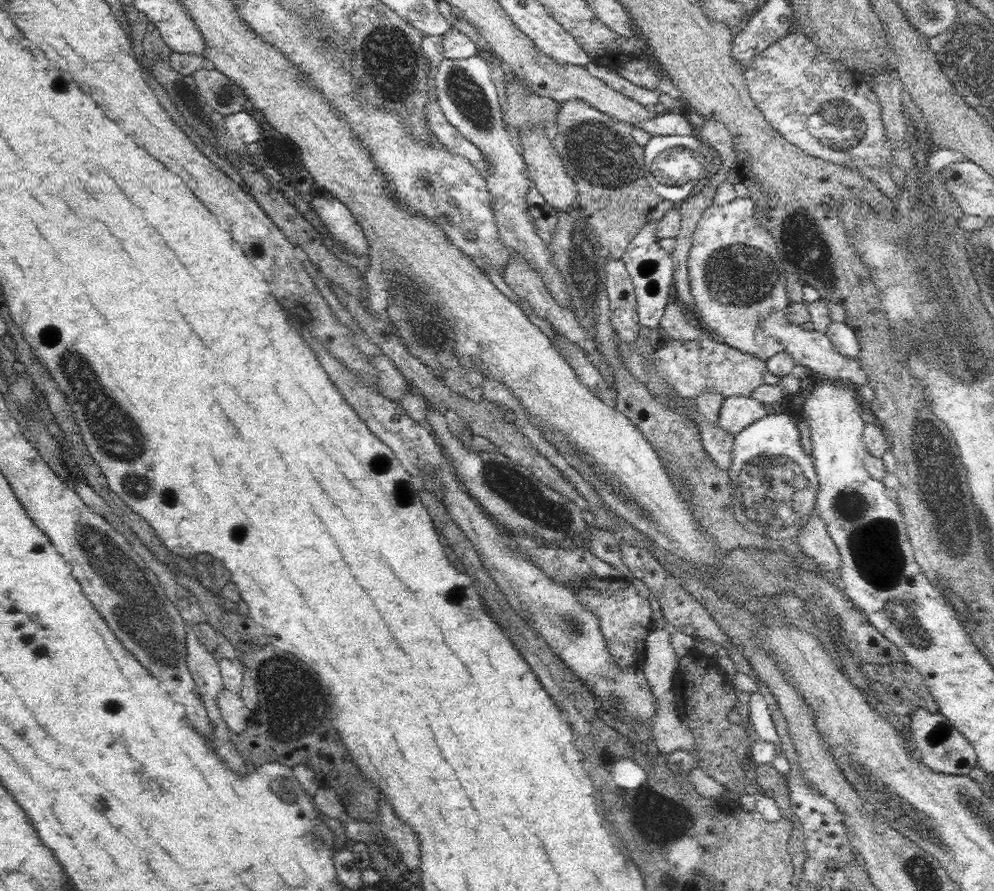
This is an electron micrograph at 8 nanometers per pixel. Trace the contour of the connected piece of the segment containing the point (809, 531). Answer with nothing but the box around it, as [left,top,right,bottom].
[796,510,841,581]

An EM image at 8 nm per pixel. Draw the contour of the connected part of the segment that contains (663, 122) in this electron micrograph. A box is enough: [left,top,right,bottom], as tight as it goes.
[632,112,696,136]

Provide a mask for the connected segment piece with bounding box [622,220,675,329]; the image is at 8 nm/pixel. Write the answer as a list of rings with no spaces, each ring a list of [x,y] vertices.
[[[652,220],[643,226],[626,247],[622,258],[635,288],[639,324],[653,329],[658,329],[660,319],[666,310],[668,292],[670,292],[670,285],[673,284],[675,270],[671,254],[660,247],[656,238],[656,222]]]

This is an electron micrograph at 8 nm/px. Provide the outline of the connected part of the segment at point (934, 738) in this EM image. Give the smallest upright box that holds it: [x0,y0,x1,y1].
[910,707,977,776]

